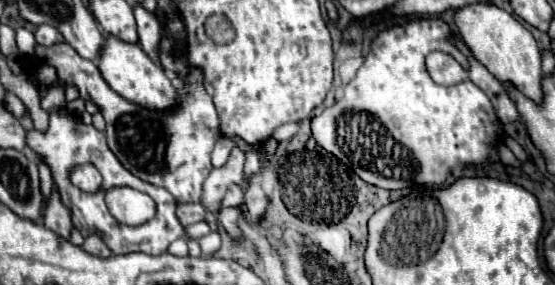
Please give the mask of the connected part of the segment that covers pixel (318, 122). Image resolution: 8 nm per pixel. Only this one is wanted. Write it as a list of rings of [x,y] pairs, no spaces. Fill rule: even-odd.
[[[441,18],[409,20],[405,24],[381,30],[371,42],[371,50],[365,56],[363,66],[343,88],[343,98],[337,100],[331,108],[325,108],[321,116],[311,120],[311,130],[317,144],[337,156],[367,184],[387,190],[407,188],[413,184],[439,186],[447,180],[453,164],[477,164],[487,160],[489,152],[495,148],[495,142],[503,134],[501,122],[487,94],[473,82],[459,82],[455,86],[435,84],[425,68],[425,56],[433,50],[441,50],[451,54],[465,70],[469,70],[467,58],[447,40],[449,36],[451,30]]]

